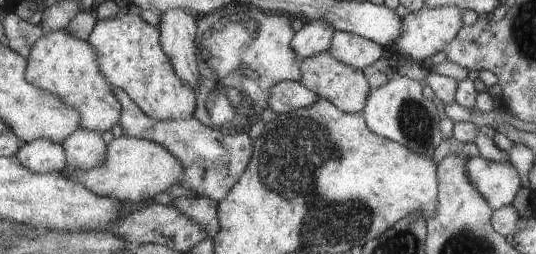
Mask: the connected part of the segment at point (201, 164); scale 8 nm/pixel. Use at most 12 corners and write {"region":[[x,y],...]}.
{"region":[[120,88],[122,134],[183,164],[178,184],[219,203],[254,153],[248,133],[155,120]]}

